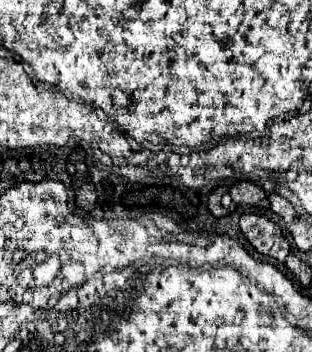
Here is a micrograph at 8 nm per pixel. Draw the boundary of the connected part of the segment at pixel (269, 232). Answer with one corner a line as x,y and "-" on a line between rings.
243,214
239,226
241,226
241,234
257,252
285,262
289,254
289,244
277,224
273,224
265,216

